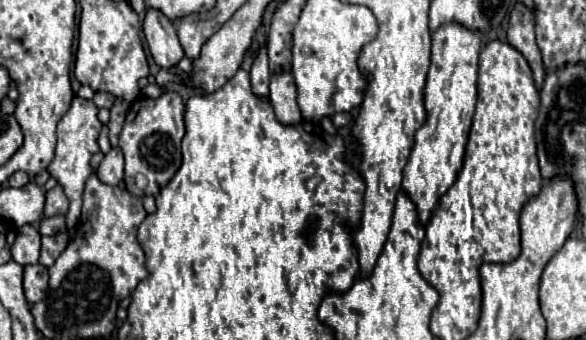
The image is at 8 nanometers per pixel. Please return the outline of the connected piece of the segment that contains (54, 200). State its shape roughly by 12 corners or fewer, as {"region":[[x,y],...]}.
{"region":[[56,185],[46,193],[46,217],[66,215],[68,197]]}

